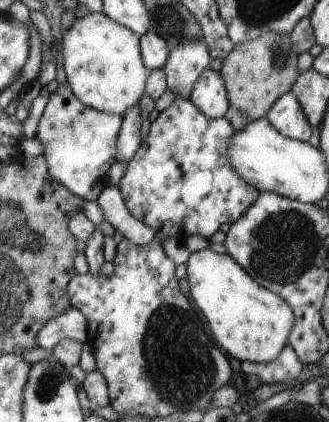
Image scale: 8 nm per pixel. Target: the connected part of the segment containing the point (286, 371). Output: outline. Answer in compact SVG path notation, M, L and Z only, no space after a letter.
M288 344L285 345L276 360L266 363L245 361L236 363L236 367L246 375L260 377L260 384L292 381L306 369L306 365L300 361L294 349Z

